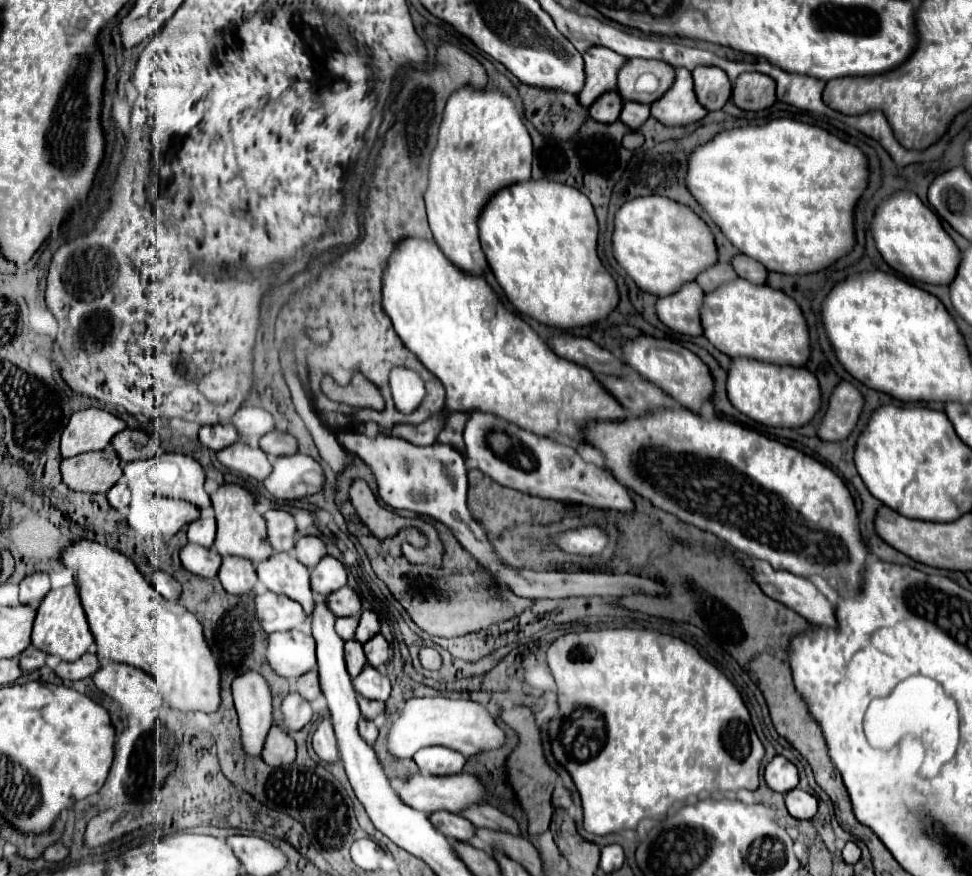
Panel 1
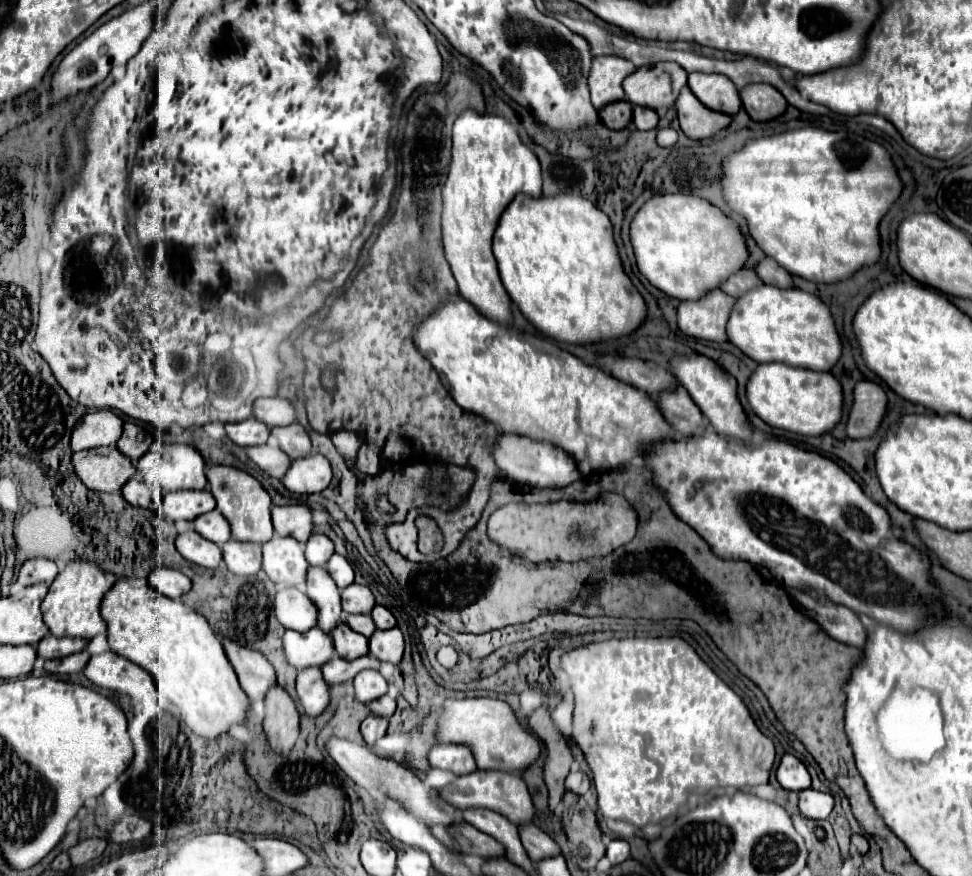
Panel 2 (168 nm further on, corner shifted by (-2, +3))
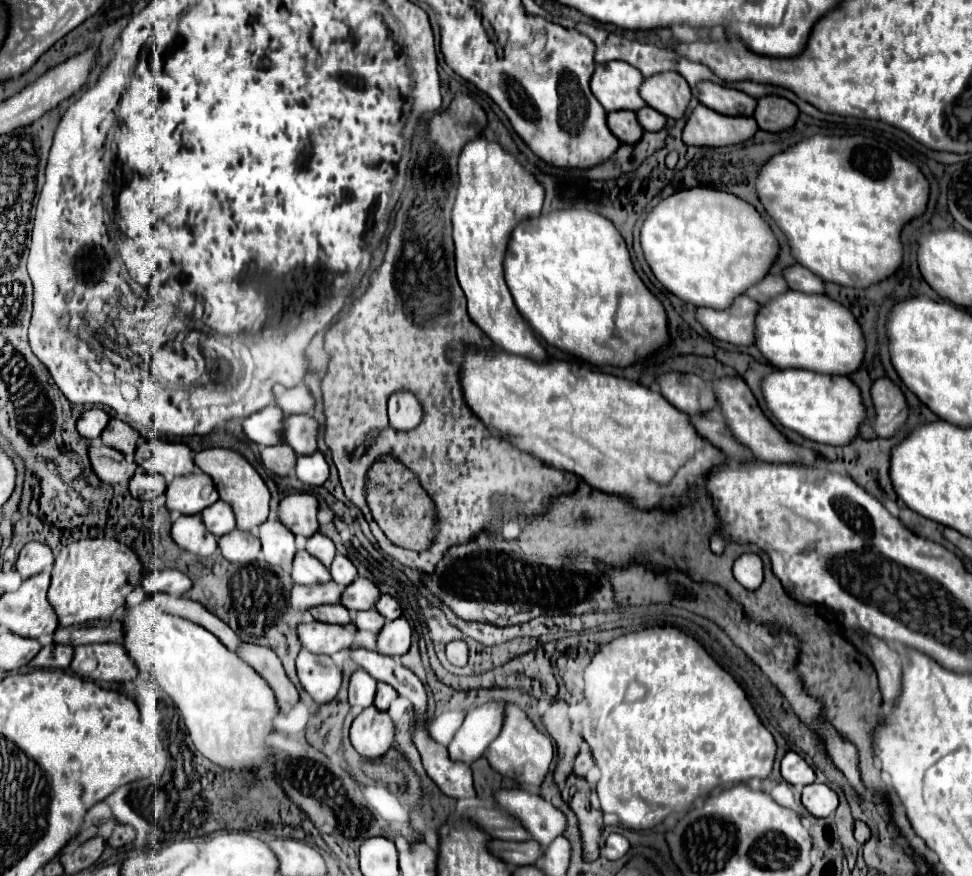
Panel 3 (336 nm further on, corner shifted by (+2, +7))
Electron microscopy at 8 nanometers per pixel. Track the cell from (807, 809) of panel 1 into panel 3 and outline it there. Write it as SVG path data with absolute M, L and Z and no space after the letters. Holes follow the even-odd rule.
M814 782L814 784L808 784L802 790L802 804L812 816L826 818L826 816L830 816L836 810L838 796L826 784Z

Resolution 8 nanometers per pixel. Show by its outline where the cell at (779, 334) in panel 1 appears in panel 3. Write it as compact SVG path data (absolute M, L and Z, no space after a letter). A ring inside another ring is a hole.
M788 290L760 304L754 320L754 344L774 368L804 368L822 374L850 374L864 358L864 340L856 318L824 294Z

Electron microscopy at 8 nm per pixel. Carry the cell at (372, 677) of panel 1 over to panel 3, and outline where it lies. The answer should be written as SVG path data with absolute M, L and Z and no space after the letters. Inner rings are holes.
M356 670L352 674L350 686L348 686L350 706L368 708L374 702L374 694L376 694L376 680L372 680L372 676L368 676L368 672Z

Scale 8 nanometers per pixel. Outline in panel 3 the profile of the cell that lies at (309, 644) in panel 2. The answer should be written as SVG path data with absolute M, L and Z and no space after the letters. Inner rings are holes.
M302 622L296 628L296 636L302 644L302 648L308 648L312 654L326 654L332 656L334 652L340 652L344 648L352 646L356 628L350 626L334 626L324 622Z

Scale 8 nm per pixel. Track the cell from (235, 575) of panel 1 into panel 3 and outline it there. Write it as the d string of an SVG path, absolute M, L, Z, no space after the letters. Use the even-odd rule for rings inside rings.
M232 530L228 536L222 536L218 540L218 546L228 562L238 562L238 564L254 562L260 552L260 540L252 532L242 532L242 530Z

